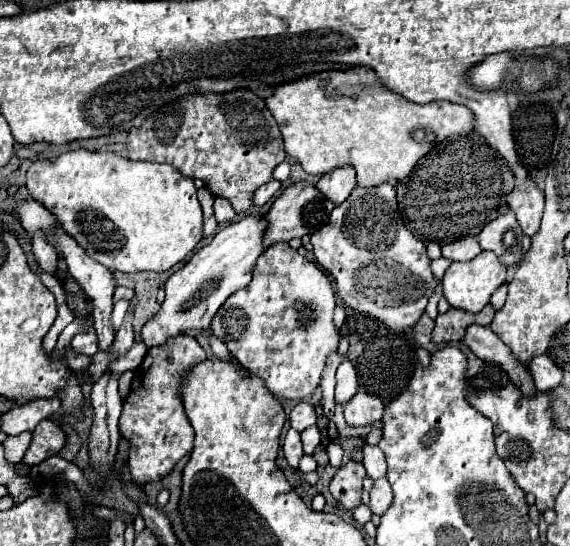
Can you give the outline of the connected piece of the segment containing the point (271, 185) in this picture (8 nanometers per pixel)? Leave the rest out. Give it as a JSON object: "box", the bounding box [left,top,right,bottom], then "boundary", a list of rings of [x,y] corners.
{"box":[254,181,282,207],"boundary":[[[268,181],[266,185],[262,185],[258,191],[256,191],[256,195],[254,195],[254,205],[256,207],[262,207],[268,199],[272,199],[278,191],[282,189],[282,183],[280,181]]]}

